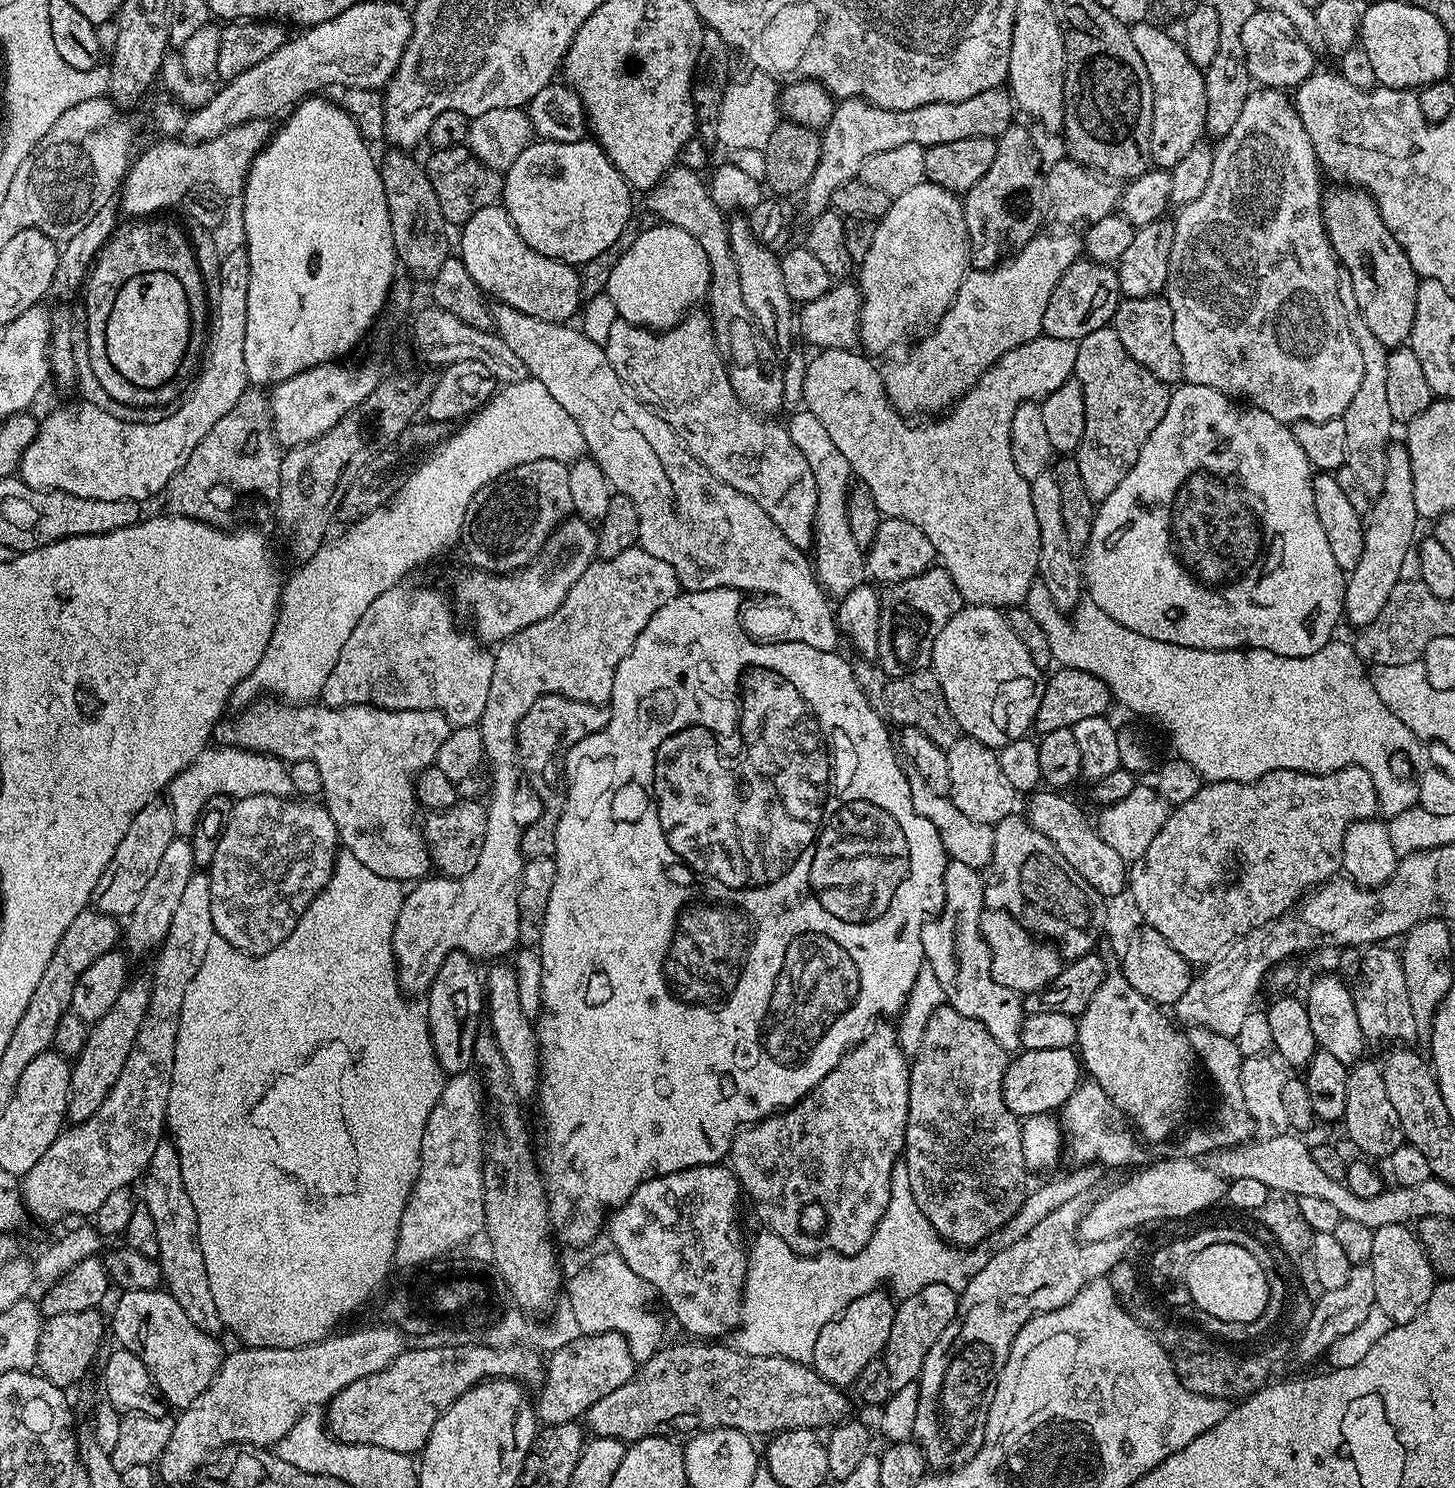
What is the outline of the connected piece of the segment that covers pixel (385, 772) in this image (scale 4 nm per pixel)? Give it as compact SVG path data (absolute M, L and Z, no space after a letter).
M260 702L249 703L252 705L233 724L227 724L227 722L217 724L214 733L215 739L224 746L247 748L250 752L263 752L285 762L293 760L309 760L314 762L314 766L318 766L318 770L322 774L322 803L328 809L330 818L334 818L334 826L340 835L343 851L354 854L354 858L358 858L358 862L362 862L362 866L366 866L369 870L374 870L374 874L378 874L382 878L390 878L391 880L401 882L419 882L425 879L430 872L430 861L428 858L428 845L424 843L424 834L421 825L418 823L418 816L416 820L416 812L418 813L416 777L435 765L438 749L442 747L442 742L446 742L446 738L452 733L453 725L448 723L447 718L433 708L402 710L401 708L373 708L371 704L355 704L345 708L329 708L323 702L305 702L298 705L287 702L272 702L276 704L256 703Z

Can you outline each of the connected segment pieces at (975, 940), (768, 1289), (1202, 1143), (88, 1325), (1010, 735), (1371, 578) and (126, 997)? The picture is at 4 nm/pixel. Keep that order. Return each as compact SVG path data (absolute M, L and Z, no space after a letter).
M952 860L944 875L944 905L939 916L929 919L922 930L922 946L926 963L934 970L934 978L942 982L947 1004L958 1014L974 1018L994 1034L994 1042L1009 1054L1020 1048L1020 1031L1024 1025L1024 1002L1021 993L998 986L990 974L990 950L980 929L984 906L984 882L977 869Z
M898 1162L894 1166L894 1170L892 1171L892 1181L890 1182L890 1202L886 1206L886 1214L882 1214L882 1218L876 1229L874 1230L874 1234L870 1238L870 1242L866 1242L866 1246L862 1250L858 1250L852 1256L839 1256L837 1252L821 1252L818 1256L799 1256L797 1252L794 1250L790 1250L790 1246L786 1246L786 1242L782 1242L782 1238L778 1238L773 1234L773 1232L769 1232L767 1230L760 1230L760 1233L756 1236L756 1241L751 1241L750 1247L747 1249L748 1253L748 1280L744 1283L744 1302L742 1305L742 1311L740 1313L740 1322L738 1327L735 1329L734 1337L736 1336L736 1340L734 1340L734 1347L737 1348L740 1352L745 1352L746 1354L750 1354L751 1356L781 1356L782 1358L790 1358L796 1364L807 1364L811 1365L812 1362L812 1355L814 1354L814 1342L818 1342L818 1334L822 1334L822 1326L826 1326L826 1322L830 1322L831 1320L835 1320L840 1313L846 1310L846 1306L850 1306L850 1302L854 1302L854 1298L862 1298L862 1294L870 1294L871 1292L877 1291L881 1286L888 1286L884 1284L893 1284L896 1287L895 1295L897 1297L903 1298L905 1296L909 1296L910 1294L918 1294L918 1290L922 1290L926 1286L934 1286L935 1284L941 1284L942 1286L950 1286L951 1288L955 1288L957 1290L962 1290L966 1285L970 1282L970 1278L972 1277L975 1272L978 1270L982 1270L982 1266L986 1266L986 1262L988 1261L990 1252L989 1249L984 1246L976 1246L973 1247L971 1250L964 1251L961 1250L959 1247L953 1246L948 1243L947 1240L943 1240L938 1233L934 1230L934 1226L930 1226L930 1222L926 1218L926 1214L922 1214L922 1210L918 1210L918 1202L914 1202L914 1190L910 1190L910 1174L906 1170L906 1166L903 1162Z
M1195 1026L1187 1029L1188 1041L1192 1043L1192 1050L1197 1061L1204 1063L1216 1092L1220 1095L1220 1105L1212 1116L1212 1124L1216 1132L1203 1132L1196 1128L1188 1132L1180 1140L1179 1155L1184 1158L1204 1158L1209 1154L1223 1152L1225 1148L1235 1148L1238 1144L1247 1144L1256 1136L1256 1123L1250 1118L1248 1101L1242 1094L1242 1066L1244 1065L1243 1054L1238 1050L1235 1039L1231 1036L1223 1036L1217 1032L1211 1032L1209 1028Z
M95 1308L90 1310L78 1310L70 1314L58 1314L57 1316L47 1317L43 1321L38 1338L38 1354L36 1355L36 1368L39 1375L44 1376L54 1386L68 1390L71 1384L76 1384L83 1378L84 1374L91 1368L92 1362L101 1355L100 1343L106 1336L106 1320L100 1317L101 1313Z
M973 604L954 614L954 618L942 626L942 634L934 638L930 670L938 678L946 706L950 706L950 714L954 714L954 722L963 735L982 742L988 748L999 750L1010 742L1025 739L1033 731L1038 706L1042 706L1046 676L1018 634L1010 630L1007 615L1001 609Z
M1389 443L1386 454L1386 482L1382 482L1382 494L1375 497L1372 511L1366 517L1362 559L1352 572L1347 573L1344 585L1343 619L1349 620L1356 630L1366 627L1370 622L1374 622L1374 618L1378 618L1382 606L1386 606L1386 598L1390 598L1390 590L1394 590L1394 586L1401 581L1402 562L1406 554L1413 551L1414 541L1417 539L1414 470L1410 468L1407 447L1403 443L1396 443Z
M147 975L129 979L122 994L118 994L114 1006L110 1006L107 1014L88 1029L86 1046L82 1046L82 1054L75 1057L70 1078L70 1094L68 1095L69 1125L81 1124L106 1102L106 1094L118 1082L118 1074L122 1074L122 1066L126 1066L126 1058L130 1058L130 1050L138 1038L138 1030L144 1021L146 1010L150 1006L152 982Z

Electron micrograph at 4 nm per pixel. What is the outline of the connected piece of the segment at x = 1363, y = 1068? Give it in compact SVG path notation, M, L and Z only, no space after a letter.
M1365 1058L1359 1064L1351 1065L1346 1078L1346 1114L1342 1127L1348 1131L1348 1140L1357 1148L1357 1153L1368 1158L1386 1158L1406 1143L1402 1122L1398 1122L1398 1110L1390 1103L1386 1090L1384 1070L1379 1063Z

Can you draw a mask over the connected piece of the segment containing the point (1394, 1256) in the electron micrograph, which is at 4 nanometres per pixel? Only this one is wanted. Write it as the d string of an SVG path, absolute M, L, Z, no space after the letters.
M1406 1224L1378 1226L1374 1230L1374 1246L1370 1250L1368 1265L1374 1270L1374 1298L1376 1307L1389 1316L1393 1324L1410 1322L1426 1306L1438 1277L1433 1272L1418 1242L1415 1231Z

